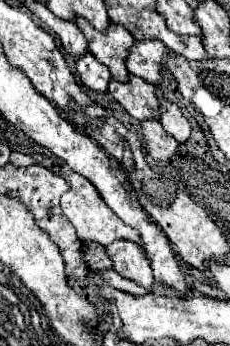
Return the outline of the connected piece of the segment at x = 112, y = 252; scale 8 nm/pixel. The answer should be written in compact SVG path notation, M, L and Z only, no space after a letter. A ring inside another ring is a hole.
M117 240L107 246L107 254L115 264L115 272L119 272L125 278L135 280L137 284L141 284L145 288L153 286L149 262L139 244L131 242L131 240Z

